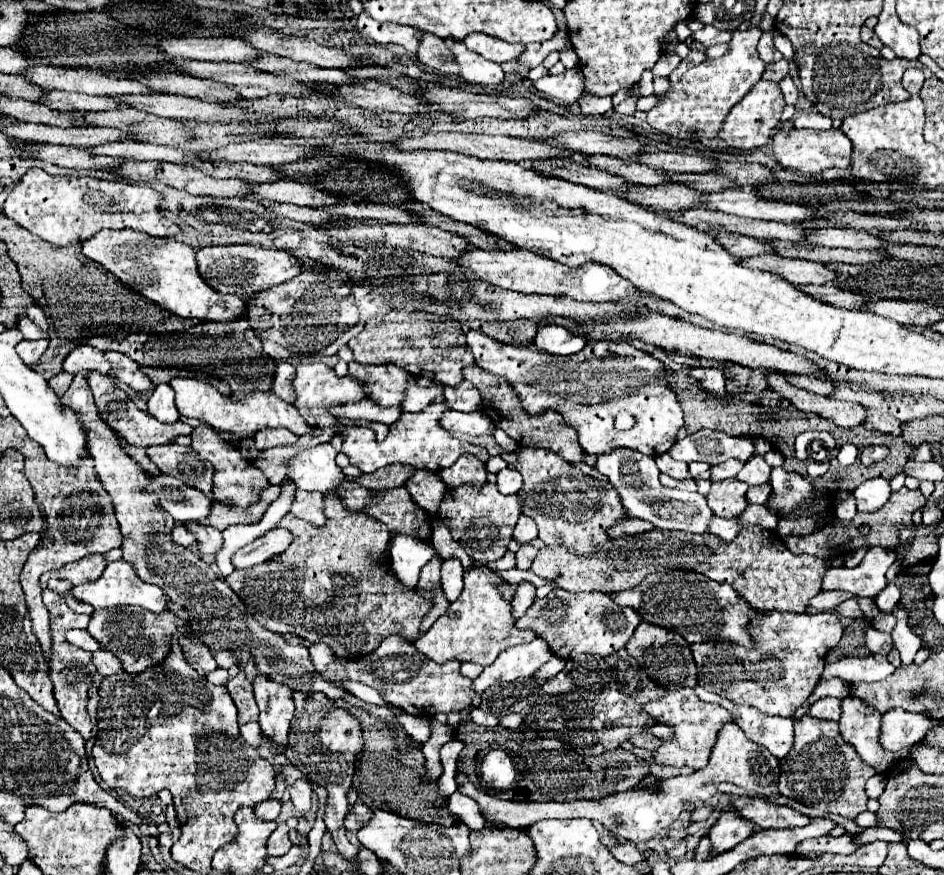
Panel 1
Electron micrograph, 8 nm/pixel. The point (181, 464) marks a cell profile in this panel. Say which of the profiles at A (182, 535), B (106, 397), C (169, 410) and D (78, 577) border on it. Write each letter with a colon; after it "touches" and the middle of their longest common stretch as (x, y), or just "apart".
A: apart
B: touches (158, 444)
C: apart
D: apart

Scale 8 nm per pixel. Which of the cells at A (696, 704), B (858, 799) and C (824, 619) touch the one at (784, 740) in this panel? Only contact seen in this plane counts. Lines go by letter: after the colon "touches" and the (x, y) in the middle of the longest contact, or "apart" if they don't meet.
A: touches (714, 702)
B: touches (793, 742)
C: touches (742, 703)

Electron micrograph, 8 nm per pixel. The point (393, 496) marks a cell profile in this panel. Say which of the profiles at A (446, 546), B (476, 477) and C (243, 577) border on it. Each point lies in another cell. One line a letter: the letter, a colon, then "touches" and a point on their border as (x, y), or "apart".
A: touches (431, 529)
B: apart
C: touches (377, 520)

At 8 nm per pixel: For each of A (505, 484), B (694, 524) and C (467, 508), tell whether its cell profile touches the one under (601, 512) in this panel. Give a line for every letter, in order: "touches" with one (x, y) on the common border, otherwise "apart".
A: touches (521, 479)
B: touches (618, 496)
C: touches (519, 503)

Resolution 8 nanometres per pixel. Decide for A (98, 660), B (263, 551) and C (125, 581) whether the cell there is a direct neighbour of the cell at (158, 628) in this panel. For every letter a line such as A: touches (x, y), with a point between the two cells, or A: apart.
A: touches (116, 656)
B: apart
C: touches (133, 604)

